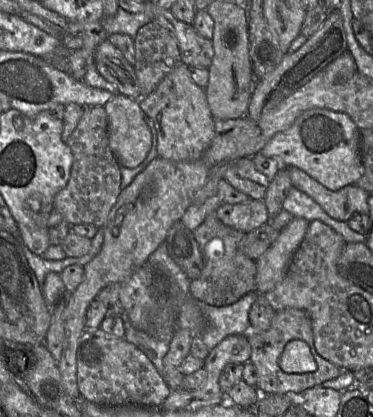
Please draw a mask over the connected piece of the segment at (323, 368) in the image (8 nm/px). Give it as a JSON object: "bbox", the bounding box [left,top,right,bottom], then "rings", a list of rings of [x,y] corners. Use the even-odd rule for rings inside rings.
{"bbox":[248,308,345,397],"rings":[[[287,308],[275,312],[270,328],[263,332],[250,330],[248,340],[251,346],[250,361],[255,366],[257,372],[256,388],[261,394],[285,394],[298,397],[305,390],[321,386],[325,381],[333,380],[345,372],[344,369],[329,362],[317,353],[314,346],[311,319],[303,310]],[[291,340],[302,340],[307,343],[317,363],[317,370],[315,372],[288,374],[280,368],[279,358],[285,345]]]}

